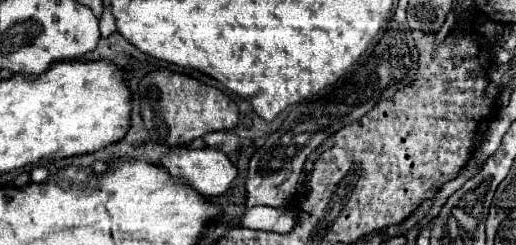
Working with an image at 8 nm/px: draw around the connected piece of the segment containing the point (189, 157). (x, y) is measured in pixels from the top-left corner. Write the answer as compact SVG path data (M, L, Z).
M178 149L166 153L164 167L172 177L186 181L208 199L222 197L238 177L238 167L228 155L214 149Z

